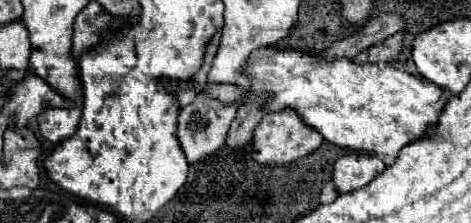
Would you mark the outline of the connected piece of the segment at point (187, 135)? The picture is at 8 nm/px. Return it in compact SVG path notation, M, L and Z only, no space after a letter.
M199 94L193 100L193 104L179 110L177 138L179 138L179 144L181 144L189 164L197 164L197 162L209 158L225 144L227 130L229 130L231 120L235 118L235 112L237 112L237 104L221 104L219 100L213 100L205 94Z

